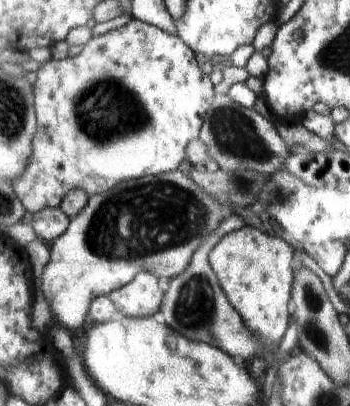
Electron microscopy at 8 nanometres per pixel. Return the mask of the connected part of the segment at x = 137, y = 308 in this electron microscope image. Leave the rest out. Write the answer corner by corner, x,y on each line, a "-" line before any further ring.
138,272
130,283
109,294
115,308
124,316
152,317
162,308
166,290
162,292
158,286
158,276
152,272

